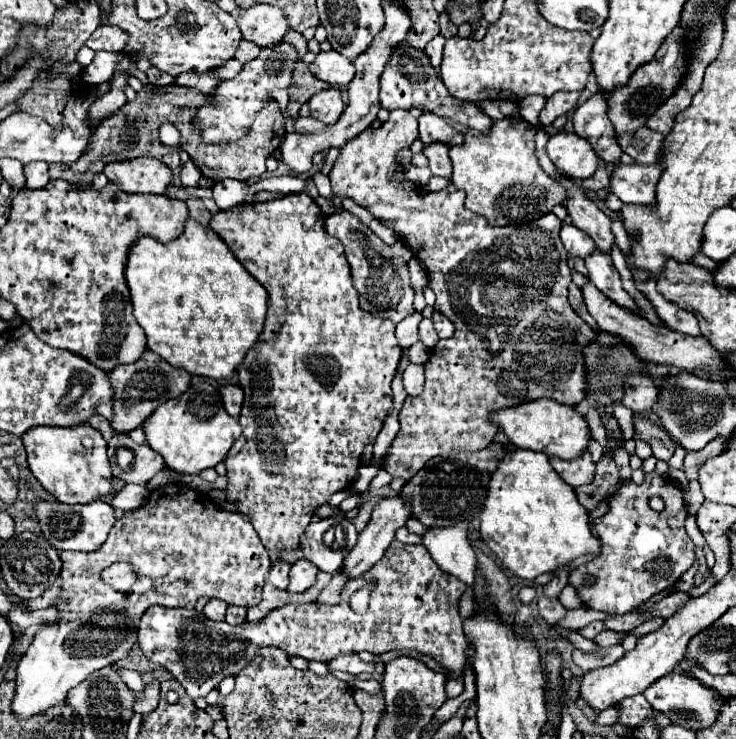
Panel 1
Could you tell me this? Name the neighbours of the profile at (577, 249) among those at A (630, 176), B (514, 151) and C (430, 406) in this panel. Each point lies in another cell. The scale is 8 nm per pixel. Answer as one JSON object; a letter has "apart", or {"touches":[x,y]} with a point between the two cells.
{"A":"apart","B":"apart","C":{"touches":[563,244]}}

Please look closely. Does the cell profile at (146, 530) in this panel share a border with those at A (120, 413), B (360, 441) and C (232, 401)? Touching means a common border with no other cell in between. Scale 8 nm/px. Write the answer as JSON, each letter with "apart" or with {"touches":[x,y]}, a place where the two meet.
{"A":"apart","B":{"touches":[257,534]},"C":"apart"}

